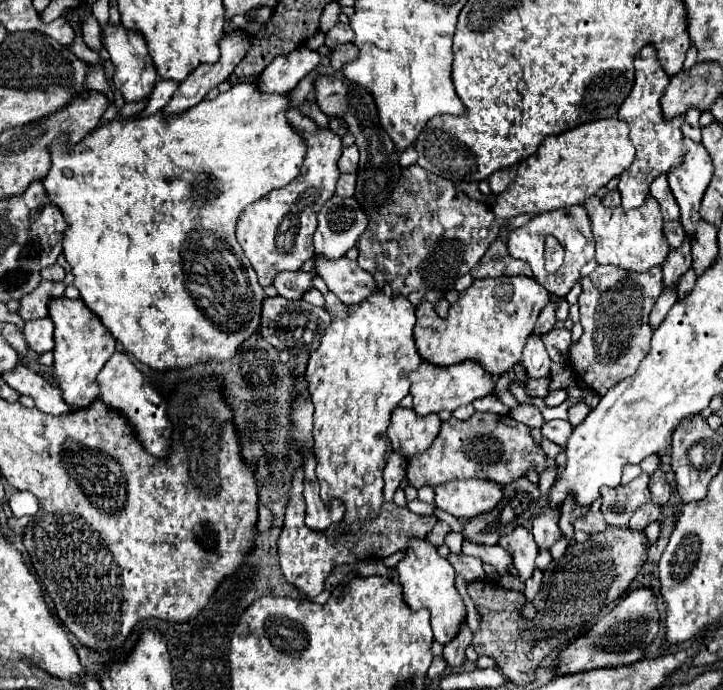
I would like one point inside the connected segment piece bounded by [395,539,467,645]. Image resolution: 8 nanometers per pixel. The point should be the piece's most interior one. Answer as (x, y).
(427, 579)

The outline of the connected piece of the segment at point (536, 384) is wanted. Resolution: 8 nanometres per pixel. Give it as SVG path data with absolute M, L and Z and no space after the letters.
M549 377L543 379L529 379L525 385L529 397L547 397L549 393Z

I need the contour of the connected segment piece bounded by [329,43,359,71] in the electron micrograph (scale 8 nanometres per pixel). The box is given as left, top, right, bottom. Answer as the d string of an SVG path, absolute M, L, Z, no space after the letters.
M349 43L349 45L337 45L337 47L331 51L331 55L329 55L331 67L333 67L335 71L341 71L341 65L347 63L347 61L351 61L351 59L355 59L357 53L359 53L359 51L357 51L357 47L355 47L353 43Z

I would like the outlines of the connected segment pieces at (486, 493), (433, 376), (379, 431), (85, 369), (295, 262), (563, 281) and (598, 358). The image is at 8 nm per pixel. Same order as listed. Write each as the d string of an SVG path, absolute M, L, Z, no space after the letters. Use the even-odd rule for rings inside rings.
M481 479L447 481L435 487L435 507L457 519L473 519L501 501L501 487Z
M463 361L449 367L437 367L431 363L421 363L411 373L411 395L413 395L413 409L419 415L439 413L443 409L455 411L461 405L469 405L479 397L491 395L495 389L495 379L489 375L477 361Z
M389 287L377 289L365 301L347 307L347 317L331 315L329 329L325 329L317 351L309 355L305 379L309 385L311 401L315 407L313 413L313 449L317 457L317 479L321 485L321 499L341 499L347 505L345 523L363 523L373 519L381 511L383 501L383 467L389 455L387 445L387 427L391 411L399 401L409 393L409 379L405 373L413 371L421 357L413 341L415 309L405 301L405 297L393 297Z
M53 299L49 305L49 317L55 323L55 347L53 347L53 373L57 385L63 391L65 403L73 409L85 409L99 397L97 375L103 369L105 361L115 353L115 339L103 327L99 317L87 309L87 305L77 299Z
M297 129L307 145L305 161L297 181L267 193L261 201L255 201L241 213L235 225L237 241L243 247L247 259L251 261L259 285L267 287L273 277L281 271L299 271L307 259L313 259L313 233L317 227L317 215L323 203L335 195L335 183L341 175L337 161L343 151L343 141L331 129L317 129L317 133L307 133Z
M577 205L577 207L563 207L563 209L557 209L557 211L547 211L543 215L537 215L533 217L525 227L521 229L515 229L511 235L509 235L509 241L507 241L507 247L509 247L509 253L511 257L515 259L523 259L531 265L531 271L533 271L533 277L541 283L541 287L545 287L551 297L565 297L569 293L569 289L581 279L581 267L595 257L595 239L593 239L593 233L591 233L591 223L589 223L589 215L585 211L583 205ZM547 235L553 235L557 237L557 241L561 243L561 247L565 249L565 261L563 261L563 269L567 273L547 273L545 271L545 259L543 259L543 243L545 243L545 237Z
M599 265L591 275L581 279L581 289L579 309L583 335L579 343L571 345L569 365L581 383L597 395L605 395L613 385L631 377L649 353L653 335L649 313L663 291L663 273L661 267L645 273L625 273L625 269L617 269L615 265Z

